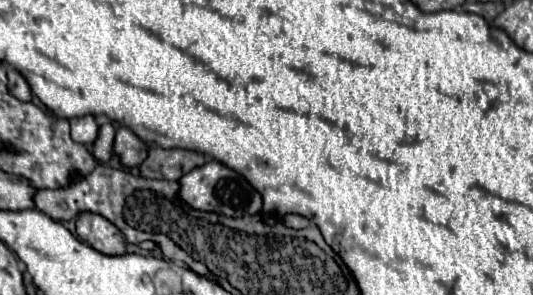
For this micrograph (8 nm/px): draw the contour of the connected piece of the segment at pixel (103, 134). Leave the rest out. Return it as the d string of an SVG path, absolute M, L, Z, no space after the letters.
M112 124L100 126L98 138L94 140L94 146L92 146L92 154L100 162L108 162L112 158L112 154L114 154L114 138L116 138L116 128Z

